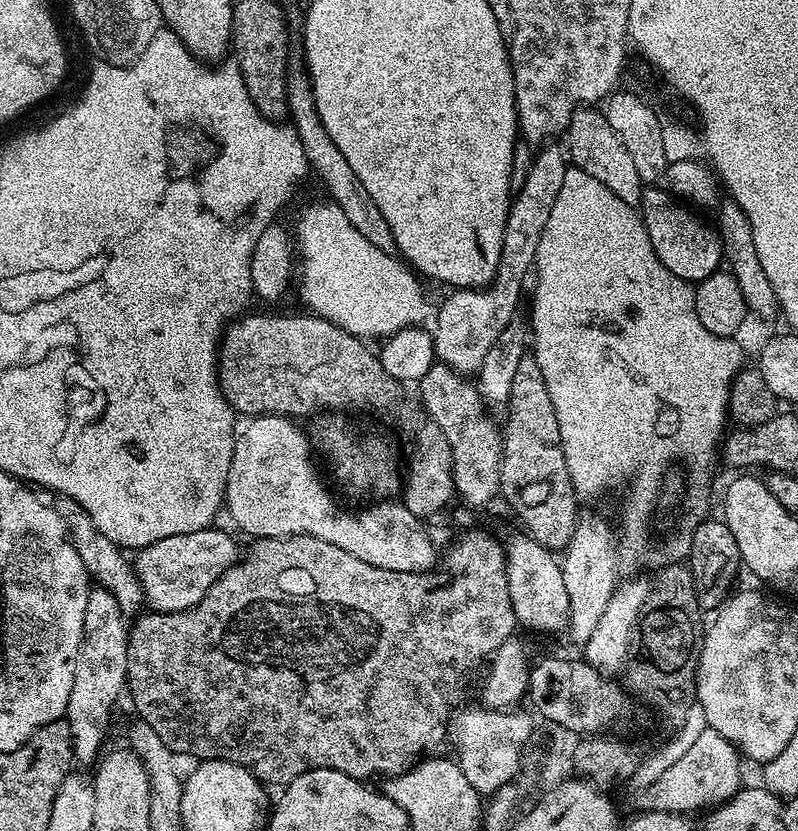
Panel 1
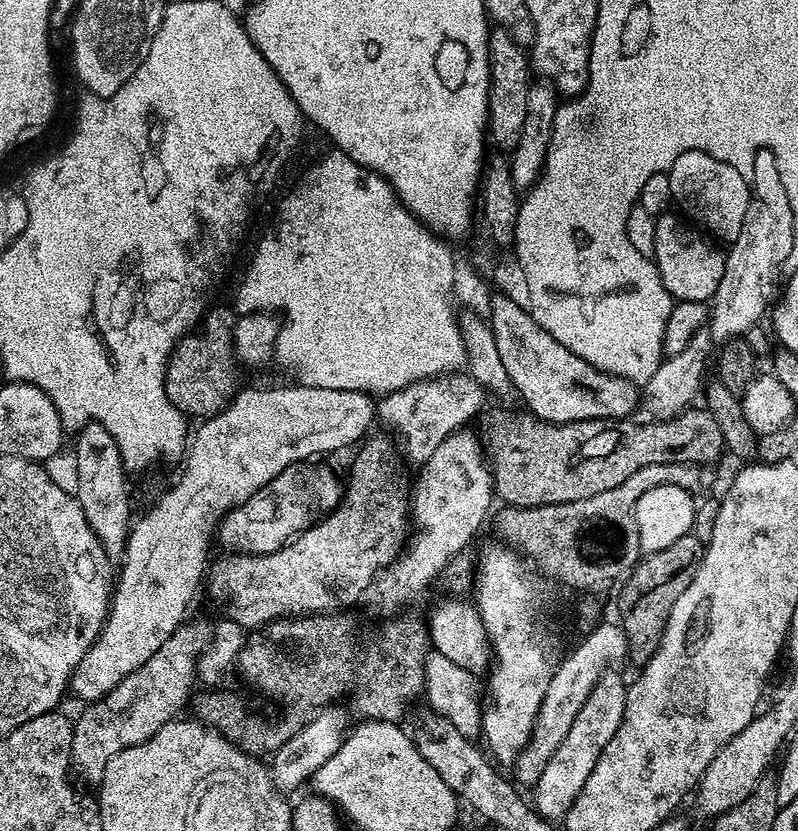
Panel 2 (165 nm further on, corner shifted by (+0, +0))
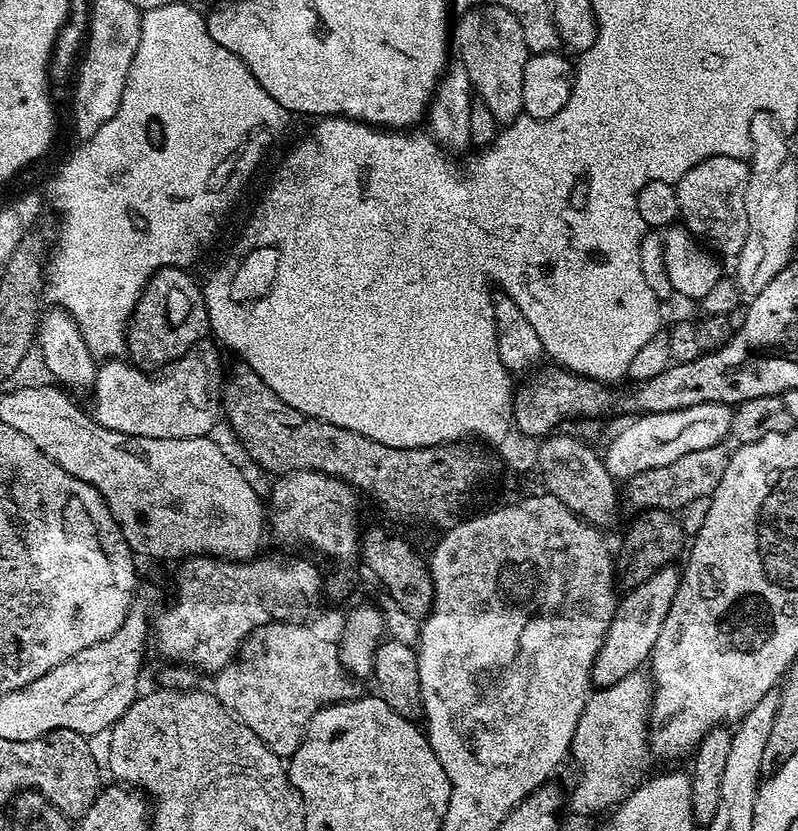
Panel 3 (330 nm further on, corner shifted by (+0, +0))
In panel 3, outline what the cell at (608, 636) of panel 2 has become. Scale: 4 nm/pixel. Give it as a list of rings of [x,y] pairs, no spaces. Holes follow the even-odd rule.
[[[669,566],[655,572],[650,578],[646,578],[646,582],[629,587],[628,592],[619,597],[616,613],[610,622],[610,626],[606,630],[606,636],[602,642],[602,646],[598,650],[598,654],[594,658],[592,666],[591,683],[596,688],[605,688],[614,682],[618,682],[630,672],[637,671],[641,667],[640,663],[647,661],[654,650],[654,642],[658,642],[658,633],[662,631],[662,622],[666,622],[666,614],[670,614],[670,602],[674,598],[674,594],[680,585],[681,573],[675,567]]]

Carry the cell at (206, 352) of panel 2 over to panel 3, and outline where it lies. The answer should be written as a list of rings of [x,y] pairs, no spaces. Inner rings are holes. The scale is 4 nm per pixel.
[[[180,266],[160,268],[148,280],[148,285],[144,287],[144,292],[140,295],[139,302],[132,311],[125,340],[126,354],[133,367],[147,373],[155,373],[157,370],[163,369],[165,365],[186,355],[203,341],[200,339],[204,335],[206,337],[209,335],[208,311],[204,305],[204,293],[201,285],[195,284],[184,272],[187,271]]]

